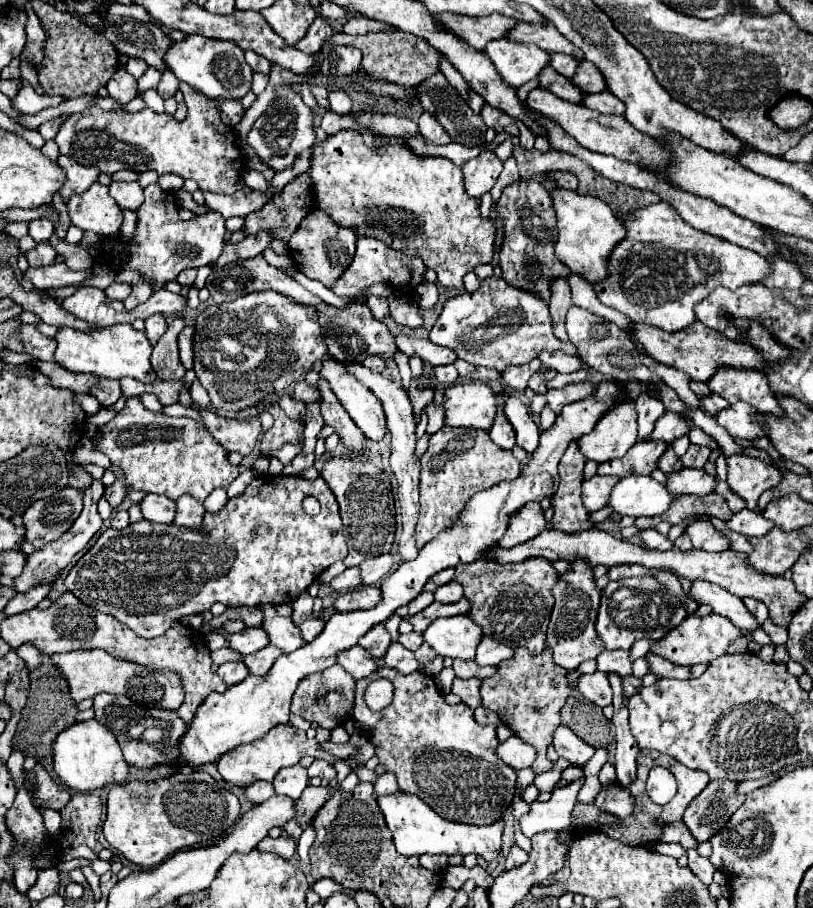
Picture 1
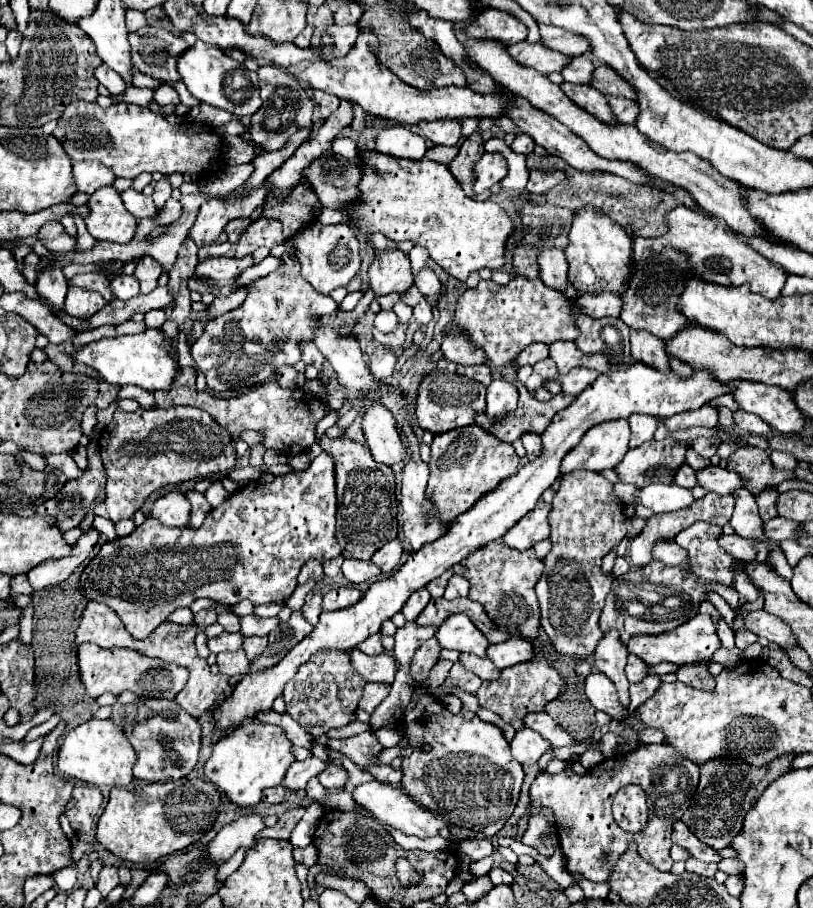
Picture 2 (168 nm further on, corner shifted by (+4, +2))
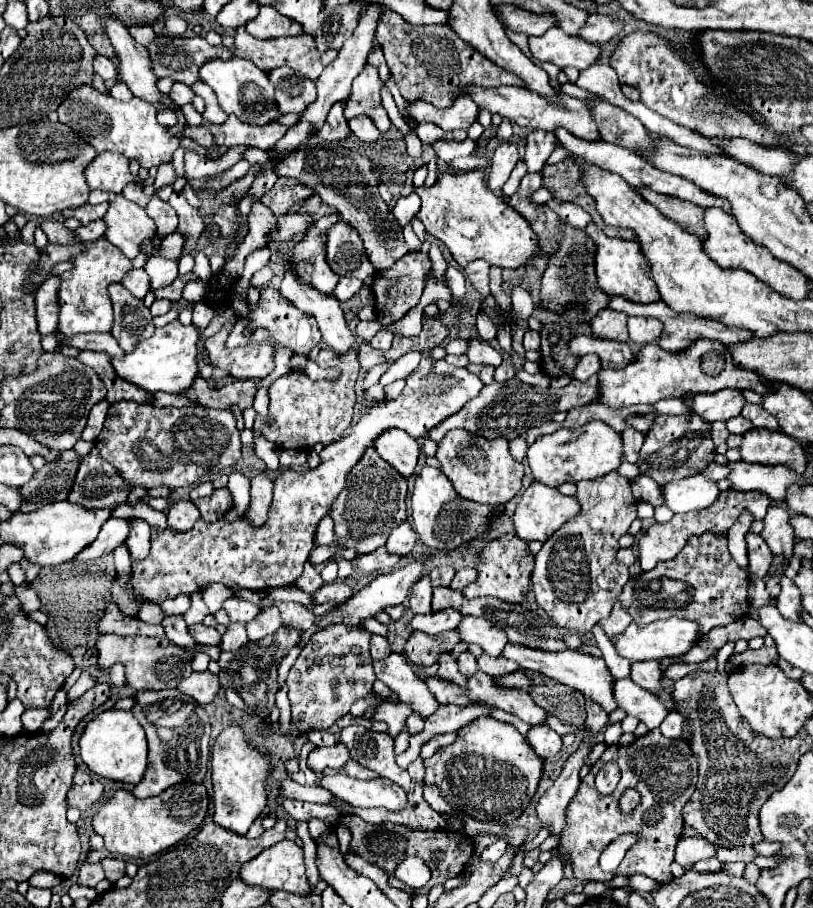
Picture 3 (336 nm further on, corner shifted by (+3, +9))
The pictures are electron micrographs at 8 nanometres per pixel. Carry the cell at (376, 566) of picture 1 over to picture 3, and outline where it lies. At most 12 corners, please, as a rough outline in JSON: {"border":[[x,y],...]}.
{"border":[[408,522],[390,532],[386,548],[406,556],[418,534]]}

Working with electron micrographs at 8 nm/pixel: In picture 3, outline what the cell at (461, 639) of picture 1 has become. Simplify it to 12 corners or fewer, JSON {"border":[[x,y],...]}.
{"border":[[464,616],[458,632],[464,642],[500,656],[506,632],[490,620]]}

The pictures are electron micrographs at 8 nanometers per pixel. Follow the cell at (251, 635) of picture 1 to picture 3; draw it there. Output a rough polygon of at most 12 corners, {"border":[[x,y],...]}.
{"border":[[204,624],[188,626],[190,636],[200,644],[218,646],[222,638]]}

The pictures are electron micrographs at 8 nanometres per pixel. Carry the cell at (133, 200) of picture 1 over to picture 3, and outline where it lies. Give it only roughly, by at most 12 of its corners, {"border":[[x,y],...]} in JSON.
{"border":[[154,196],[146,212],[156,222],[158,236],[178,228],[178,214]]}

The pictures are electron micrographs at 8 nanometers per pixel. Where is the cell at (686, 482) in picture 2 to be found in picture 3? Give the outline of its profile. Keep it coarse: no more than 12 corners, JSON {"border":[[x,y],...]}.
{"border":[[710,464],[704,476],[714,480],[728,478],[730,466],[722,464]]}

